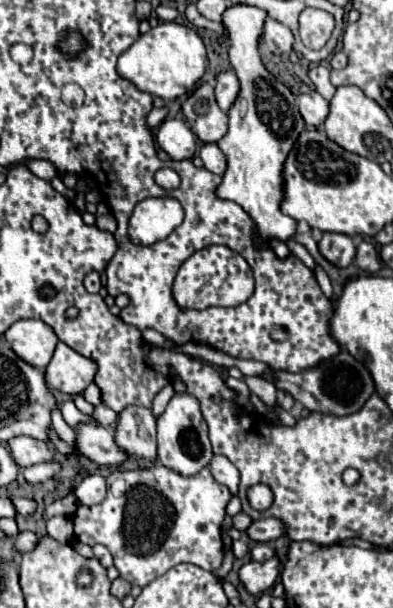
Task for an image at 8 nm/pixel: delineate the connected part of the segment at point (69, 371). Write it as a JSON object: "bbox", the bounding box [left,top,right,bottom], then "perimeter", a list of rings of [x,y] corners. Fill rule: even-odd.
{"bbox":[46,343,96,395],"perimeter":[[[58,343],[52,361],[46,367],[46,383],[54,391],[66,393],[66,395],[78,395],[82,393],[94,379],[96,363],[92,359],[82,357],[74,349],[70,349],[66,343]]]}

